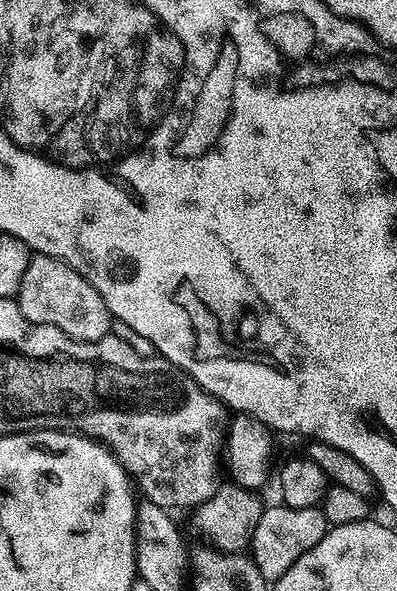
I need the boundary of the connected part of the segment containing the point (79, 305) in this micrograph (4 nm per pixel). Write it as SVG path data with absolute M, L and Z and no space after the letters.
M32 256L21 280L17 301L30 322L37 326L49 324L61 328L61 332L79 342L96 342L112 333L113 319L97 288L93 288L93 284L89 284L89 280L85 280L85 276L78 274L72 266L53 256Z

